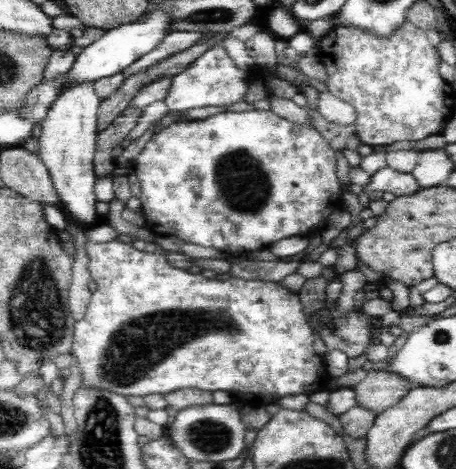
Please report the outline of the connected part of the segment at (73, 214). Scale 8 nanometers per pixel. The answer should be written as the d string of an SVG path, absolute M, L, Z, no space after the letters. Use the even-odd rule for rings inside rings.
M92 84L69 88L65 94L59 96L53 108L49 108L38 137L37 156L46 166L55 197L59 201L57 208L66 217L68 224L79 226L83 232L91 231L104 221L97 213L98 198L95 190L97 177L93 164L100 102L101 99L93 90Z

